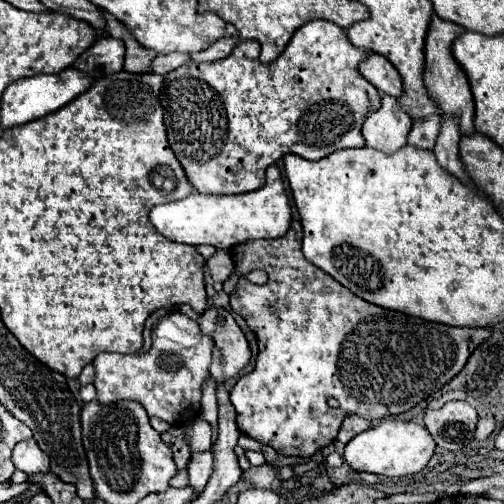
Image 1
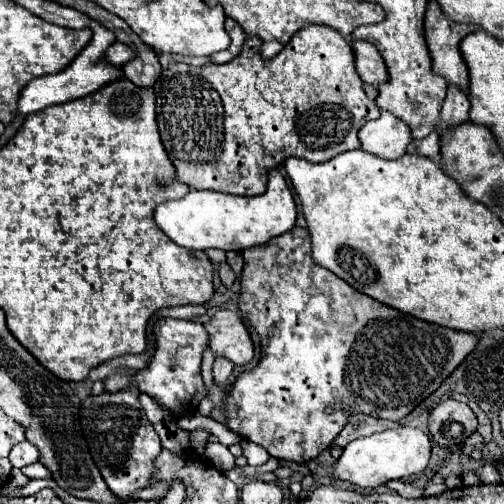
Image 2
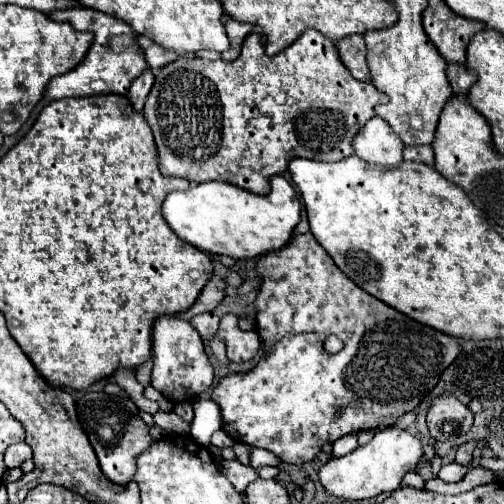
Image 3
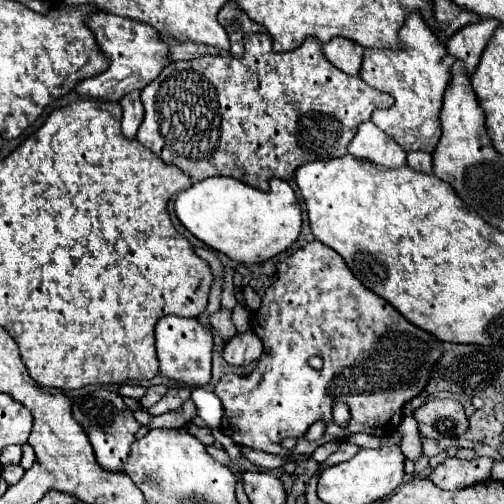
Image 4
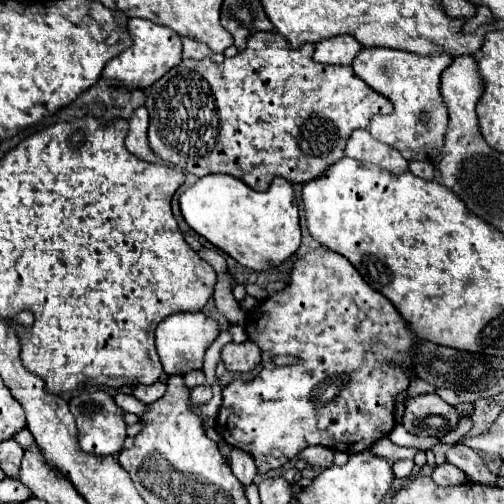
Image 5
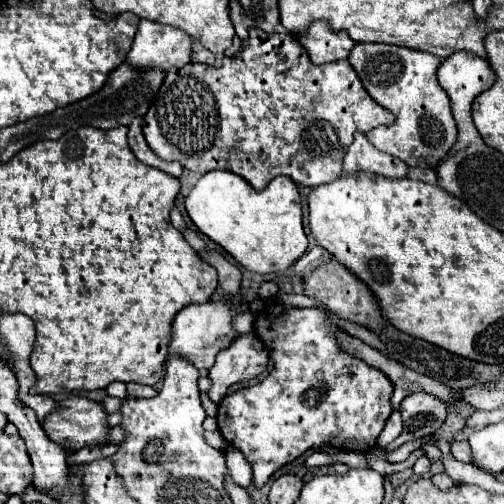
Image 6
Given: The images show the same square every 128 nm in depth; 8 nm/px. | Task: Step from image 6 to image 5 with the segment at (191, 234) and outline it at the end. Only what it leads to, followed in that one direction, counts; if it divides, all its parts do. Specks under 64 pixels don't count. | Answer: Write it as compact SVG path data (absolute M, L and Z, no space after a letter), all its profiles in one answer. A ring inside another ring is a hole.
M202 248L202 250L198 250L198 256L200 256L202 260L206 260L206 262L216 270L216 274L224 272L224 268L226 268L226 260L224 260L224 256L222 256L222 254L218 254L216 250Z

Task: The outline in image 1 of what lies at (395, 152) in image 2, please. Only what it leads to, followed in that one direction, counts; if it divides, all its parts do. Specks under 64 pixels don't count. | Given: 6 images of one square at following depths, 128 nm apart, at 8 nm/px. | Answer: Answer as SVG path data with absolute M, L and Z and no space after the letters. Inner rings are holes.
M382 96L382 106L370 114L362 126L366 146L392 154L406 146L406 136L412 130L412 120L396 104L394 96Z

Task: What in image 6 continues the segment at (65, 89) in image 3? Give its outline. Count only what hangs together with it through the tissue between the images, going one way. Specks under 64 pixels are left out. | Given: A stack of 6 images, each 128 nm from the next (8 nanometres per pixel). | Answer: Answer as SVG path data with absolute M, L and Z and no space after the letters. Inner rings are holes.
M140 20L126 62L134 68L182 68L192 62L192 36L174 26Z

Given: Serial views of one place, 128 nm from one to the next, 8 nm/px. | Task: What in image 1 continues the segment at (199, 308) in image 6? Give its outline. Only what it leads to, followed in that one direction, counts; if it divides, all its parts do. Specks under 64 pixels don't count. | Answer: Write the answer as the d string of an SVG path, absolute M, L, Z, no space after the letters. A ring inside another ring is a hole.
M182 312L162 316L152 330L152 340L152 348L144 354L98 354L94 360L98 402L112 404L118 400L136 400L146 408L148 416L158 416L168 424L188 422L188 418L196 418L200 412L202 384L208 378L214 340L204 336L198 322Z

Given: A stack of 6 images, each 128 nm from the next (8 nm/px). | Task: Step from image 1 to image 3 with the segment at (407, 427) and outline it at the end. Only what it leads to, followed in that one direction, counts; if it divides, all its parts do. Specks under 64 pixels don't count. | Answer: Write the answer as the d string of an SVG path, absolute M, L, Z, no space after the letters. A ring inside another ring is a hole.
M386 428L374 434L374 438L366 446L358 446L354 452L332 458L320 468L320 484L332 496L344 502L356 502L374 498L384 492L394 492L400 488L404 474L410 468L416 468L422 458L422 446L418 436L402 430L402 428Z

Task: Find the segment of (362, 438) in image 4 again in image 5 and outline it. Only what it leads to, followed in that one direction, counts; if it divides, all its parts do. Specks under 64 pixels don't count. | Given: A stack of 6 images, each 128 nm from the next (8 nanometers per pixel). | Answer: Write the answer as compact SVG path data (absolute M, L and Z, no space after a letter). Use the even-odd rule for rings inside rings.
M382 438L382 440L374 442L370 450L372 450L374 454L378 454L378 456L392 458L392 460L400 460L400 458L410 458L410 460L412 460L412 458L416 456L416 452L420 452L418 448L400 448L400 446L394 446L394 444L390 442L390 438Z

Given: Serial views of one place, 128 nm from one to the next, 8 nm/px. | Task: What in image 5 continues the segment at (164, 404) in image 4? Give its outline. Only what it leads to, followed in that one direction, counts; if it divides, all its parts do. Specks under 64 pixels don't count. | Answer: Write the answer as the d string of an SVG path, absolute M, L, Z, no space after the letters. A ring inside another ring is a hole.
M193 370L184 375L186 387L192 390L194 386L202 385L205 381L203 370ZM118 392L118 394L114 396L114 402L116 402L116 404L118 404L122 410L126 410L126 412L140 414L140 412L144 412L144 410L146 410L146 406L144 406L140 400L136 400L134 396L122 394L122 392Z

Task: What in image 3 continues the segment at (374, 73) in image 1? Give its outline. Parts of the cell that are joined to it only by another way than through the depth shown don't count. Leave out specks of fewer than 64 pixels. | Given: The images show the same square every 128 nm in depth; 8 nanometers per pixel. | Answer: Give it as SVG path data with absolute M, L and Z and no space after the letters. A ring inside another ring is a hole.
M360 34L342 38L340 42L336 42L336 50L338 50L342 64L346 64L346 68L352 72L352 76L356 80L366 82L368 80L368 64L366 64L364 38Z

